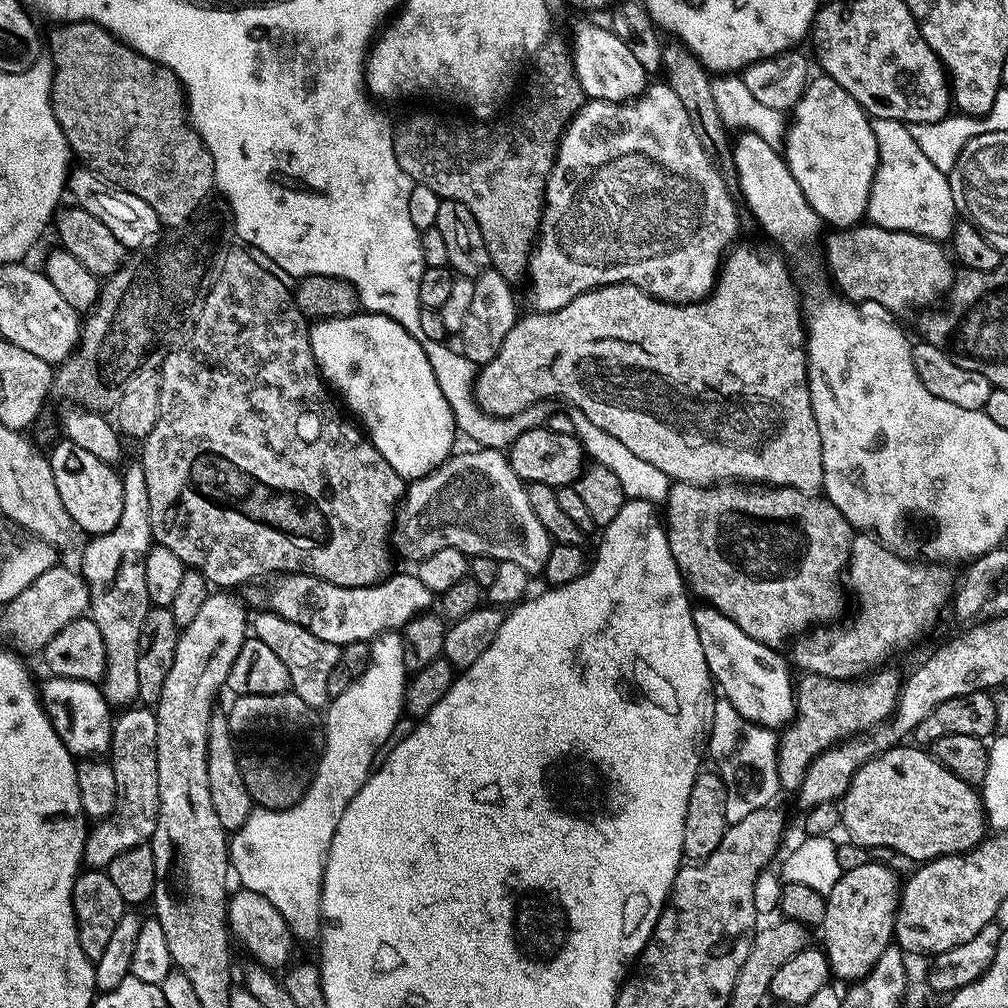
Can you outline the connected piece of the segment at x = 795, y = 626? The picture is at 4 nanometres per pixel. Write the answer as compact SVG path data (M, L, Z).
M725 482L718 485L697 485L673 483L669 487L668 497L664 501L666 514L664 513L665 532L667 534L668 545L674 560L683 573L685 581L696 597L700 596L701 601L707 602L711 607L719 610L720 613L726 614L728 618L740 630L743 630L763 644L772 647L781 647L783 640L791 641L793 638L800 636L801 633L807 633L817 626L827 625L830 621L836 620L840 616L840 611L844 608L844 598L836 589L836 579L841 579L848 565L848 555L850 554L851 542L854 535L854 529L846 518L842 518L842 510L834 506L823 495L812 495L806 492L799 492L793 488L777 488L775 486L745 486L740 482Z

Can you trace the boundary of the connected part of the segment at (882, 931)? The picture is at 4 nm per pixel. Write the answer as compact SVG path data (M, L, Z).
M869 862L866 866L842 872L824 901L826 914L822 925L822 951L828 958L828 967L835 979L837 976L847 982L863 980L893 943L901 887L901 881L896 881L895 874L884 864Z

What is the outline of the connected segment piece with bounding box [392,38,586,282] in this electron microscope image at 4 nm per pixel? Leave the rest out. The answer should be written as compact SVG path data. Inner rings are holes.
M555 38L545 40L530 64L532 77L524 88L520 105L505 120L472 122L463 124L460 120L443 120L432 112L416 112L409 120L404 120L394 128L392 141L398 166L417 184L430 186L441 200L457 200L474 214L478 230L486 242L488 262L502 278L510 282L523 281L528 270L534 241L540 231L540 217L544 214L544 191L548 185L548 175L556 160L556 147L564 135L568 123L586 102L584 91L572 69L572 57L567 43Z

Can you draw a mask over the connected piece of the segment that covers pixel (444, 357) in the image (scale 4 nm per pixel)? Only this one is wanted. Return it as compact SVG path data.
M425 343L424 349L428 355L430 366L438 378L438 386L442 386L442 394L446 394L446 402L450 402L452 413L456 419L456 426L461 437L469 436L473 440L473 445L481 448L507 449L518 438L520 432L525 432L531 428L539 428L545 423L546 411L543 403L533 404L519 416L508 419L500 419L489 416L483 412L474 399L474 381L478 375L477 365L467 360L455 347L447 348L447 343Z

